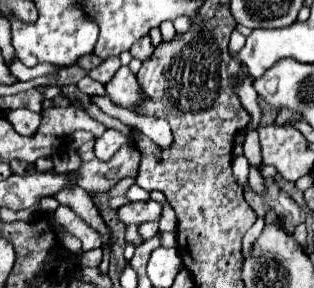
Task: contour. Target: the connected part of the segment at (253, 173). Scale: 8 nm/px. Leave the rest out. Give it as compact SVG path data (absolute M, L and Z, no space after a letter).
M250 168L250 188L254 194L258 196L264 196L266 194L266 186L264 186L264 178L260 176L260 172L256 168Z

